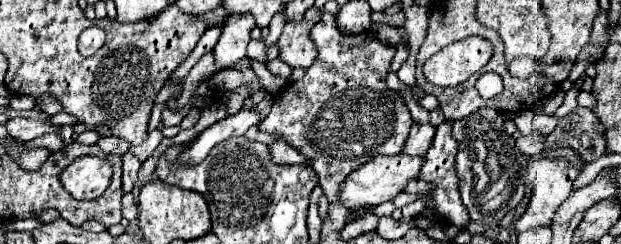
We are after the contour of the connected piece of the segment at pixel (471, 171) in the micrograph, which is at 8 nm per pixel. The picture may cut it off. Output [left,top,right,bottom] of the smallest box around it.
[452,108,528,226]

